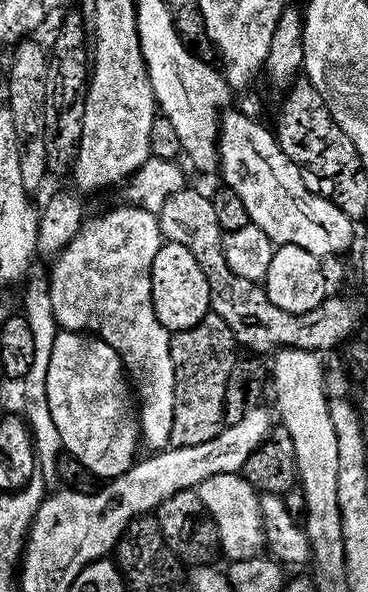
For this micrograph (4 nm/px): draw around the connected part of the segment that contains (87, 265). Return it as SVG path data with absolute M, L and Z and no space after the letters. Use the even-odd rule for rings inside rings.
M127 207L128 209L112 209L109 213L104 213L101 217L85 220L80 226L79 233L76 238L71 241L63 253L55 258L56 266L52 269L52 285L47 286L48 294L52 300L54 307L54 315L56 316L57 326L61 330L69 333L87 333L94 337L99 337L101 341L108 341L110 347L114 347L114 351L118 351L118 355L122 359L127 376L130 378L131 384L134 386L135 396L138 398L138 424L140 426L140 435L145 446L149 445L152 451L163 451L169 448L173 423L174 423L174 403L176 402L176 372L174 371L174 359L172 358L172 338L173 334L169 333L166 327L162 327L162 323L158 319L158 315L154 311L154 303L152 302L152 268L154 267L154 259L158 255L158 251L164 246L166 240L160 232L160 218L157 214L148 213L143 207Z

